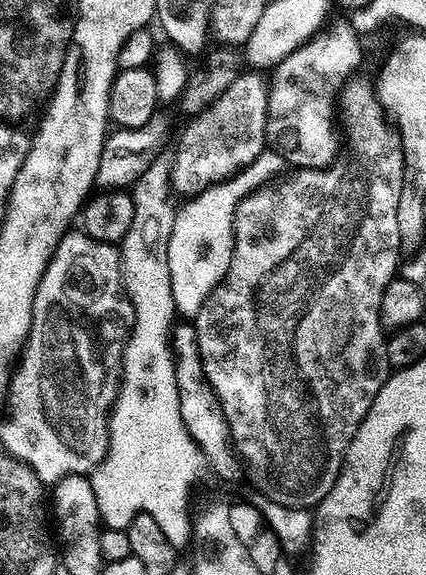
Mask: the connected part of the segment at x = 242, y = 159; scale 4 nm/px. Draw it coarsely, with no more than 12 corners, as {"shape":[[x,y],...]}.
{"shape":[[242,71],[185,123],[170,187],[182,199],[267,148],[268,85]]}

